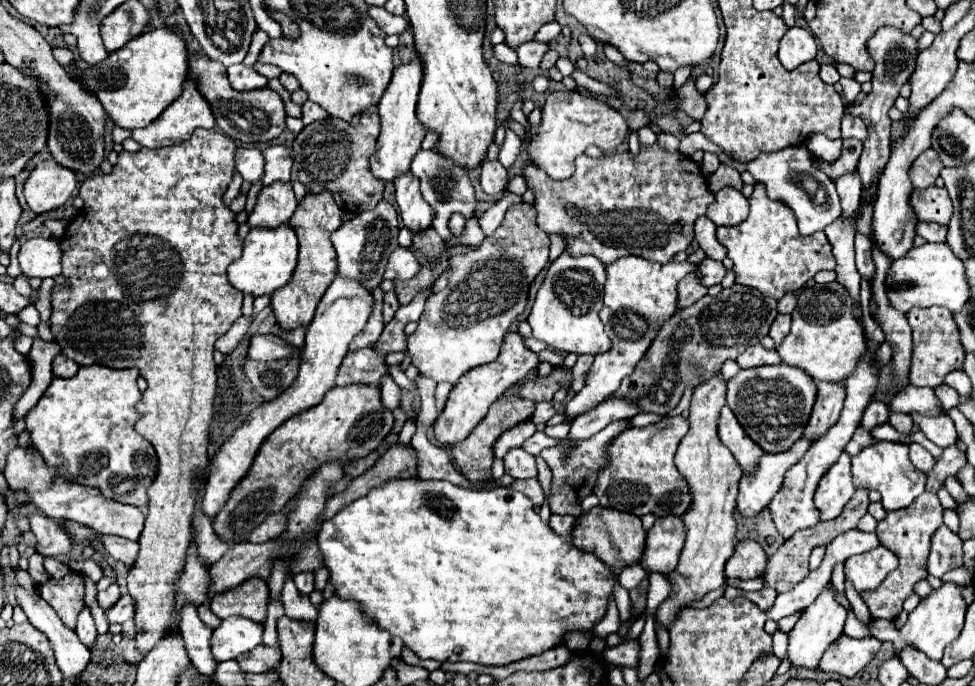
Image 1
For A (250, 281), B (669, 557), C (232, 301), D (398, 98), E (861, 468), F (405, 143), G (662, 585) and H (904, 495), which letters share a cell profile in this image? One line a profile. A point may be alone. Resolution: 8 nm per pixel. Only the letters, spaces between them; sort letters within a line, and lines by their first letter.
A
B
C
D F
E H
G

